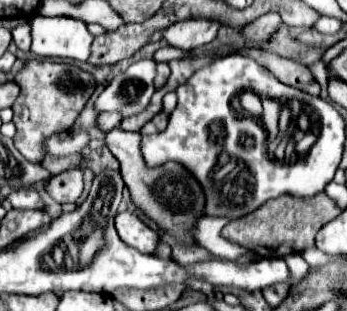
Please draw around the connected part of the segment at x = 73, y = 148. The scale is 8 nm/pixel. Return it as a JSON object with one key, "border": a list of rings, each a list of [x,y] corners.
{"border":[[[83,127],[73,129],[65,129],[55,133],[53,137],[49,137],[43,143],[43,151],[45,155],[55,155],[55,157],[63,157],[63,155],[73,155],[73,153],[81,153],[89,143],[89,133]]]}

